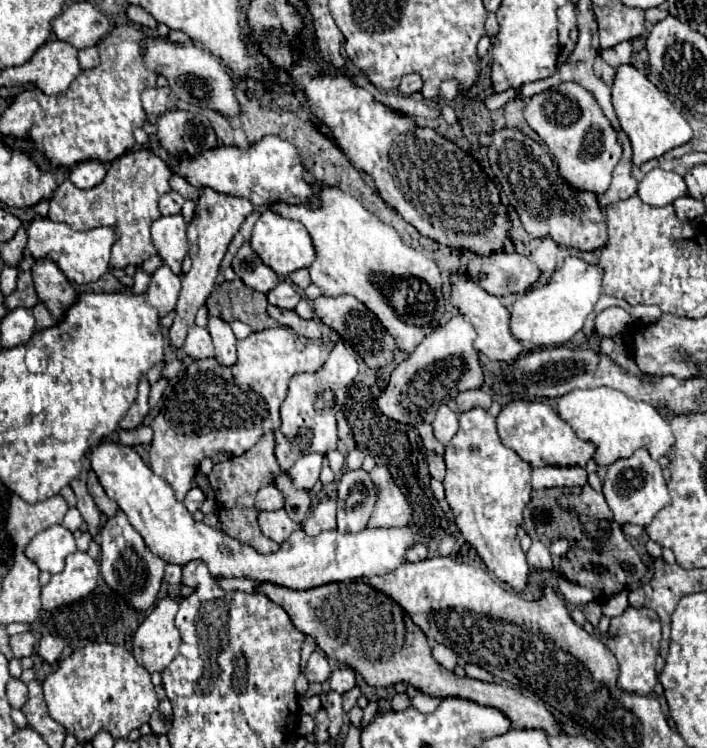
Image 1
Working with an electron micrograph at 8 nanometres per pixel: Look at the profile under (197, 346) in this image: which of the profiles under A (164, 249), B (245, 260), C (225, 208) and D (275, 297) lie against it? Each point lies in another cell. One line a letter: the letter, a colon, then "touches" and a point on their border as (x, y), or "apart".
A: apart
B: apart
C: touches (186, 335)
D: apart

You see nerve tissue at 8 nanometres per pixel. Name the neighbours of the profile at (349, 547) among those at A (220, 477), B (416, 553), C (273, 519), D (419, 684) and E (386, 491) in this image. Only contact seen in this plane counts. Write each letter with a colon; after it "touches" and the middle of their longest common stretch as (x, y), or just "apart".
A: touches (245, 543)
B: touches (407, 551)
C: touches (289, 536)
D: touches (307, 588)
E: touches (387, 527)

